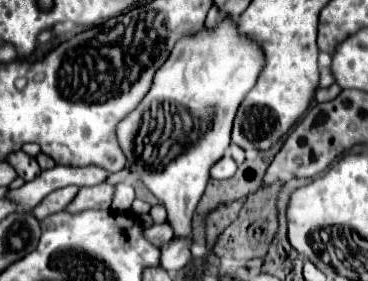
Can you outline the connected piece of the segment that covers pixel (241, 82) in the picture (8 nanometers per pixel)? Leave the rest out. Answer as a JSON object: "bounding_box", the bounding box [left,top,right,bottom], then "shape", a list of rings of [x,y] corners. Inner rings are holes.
{"bounding_box":[118,16,264,238],"shape":[[[222,16],[214,28],[202,28],[192,36],[184,36],[176,42],[168,60],[154,76],[154,84],[140,106],[118,124],[118,142],[128,158],[132,172],[150,188],[150,192],[166,206],[168,224],[174,230],[174,238],[192,236],[192,214],[206,182],[210,180],[210,168],[226,154],[230,146],[230,132],[236,110],[244,96],[254,88],[260,72],[264,70],[264,50],[256,40],[242,34],[232,16]]]}

